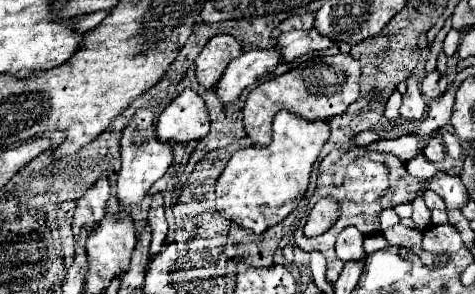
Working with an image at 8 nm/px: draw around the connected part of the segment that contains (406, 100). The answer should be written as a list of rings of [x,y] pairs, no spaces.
[[[411,74],[407,80],[407,90],[403,94],[403,106],[401,106],[401,118],[405,120],[419,120],[423,118],[425,110],[427,110],[427,98],[421,94],[421,82],[415,74]]]

